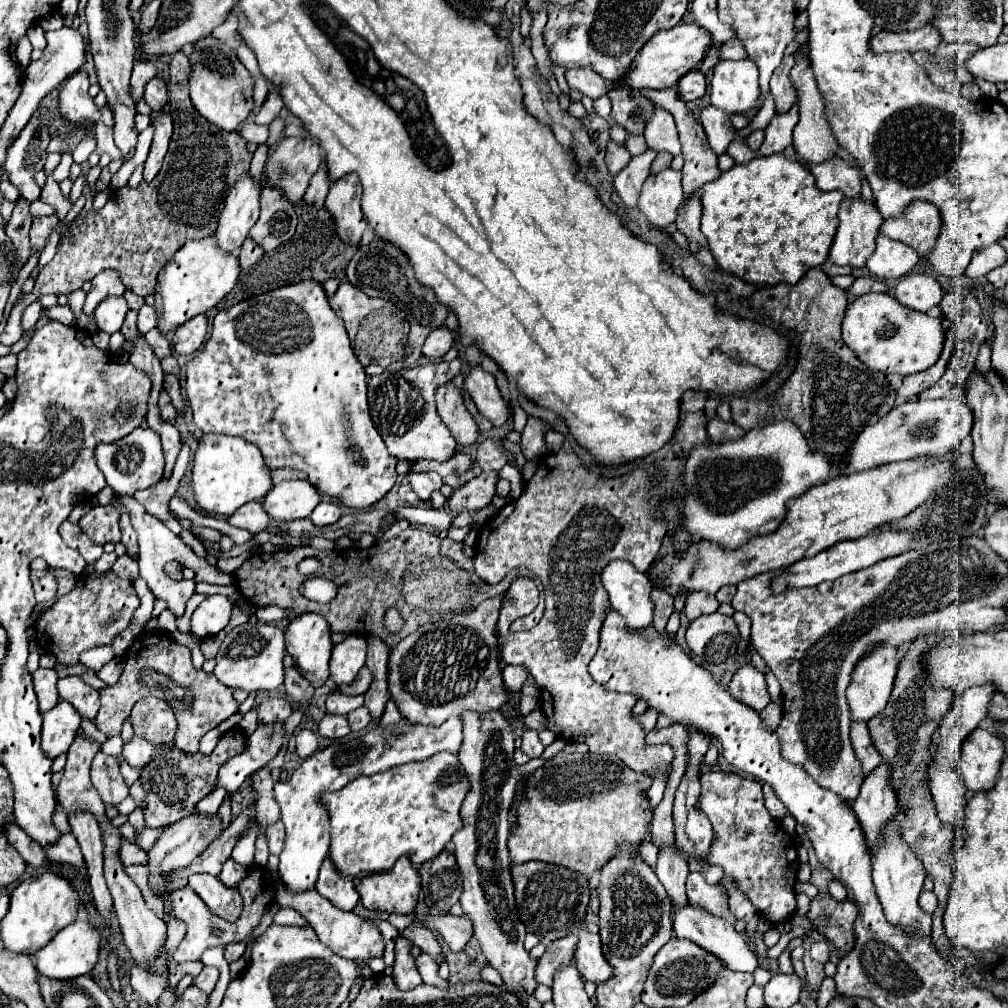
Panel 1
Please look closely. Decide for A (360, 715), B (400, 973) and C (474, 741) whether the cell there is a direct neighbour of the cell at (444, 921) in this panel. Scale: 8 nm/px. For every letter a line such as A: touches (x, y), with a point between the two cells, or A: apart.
A: apart
B: apart
C: touches (471, 921)

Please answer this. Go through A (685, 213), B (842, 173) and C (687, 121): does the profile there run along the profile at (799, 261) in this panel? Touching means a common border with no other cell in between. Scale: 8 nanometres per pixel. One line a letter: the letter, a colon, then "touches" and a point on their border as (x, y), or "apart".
A: touches (700, 219)
B: touches (820, 188)
C: touches (710, 181)

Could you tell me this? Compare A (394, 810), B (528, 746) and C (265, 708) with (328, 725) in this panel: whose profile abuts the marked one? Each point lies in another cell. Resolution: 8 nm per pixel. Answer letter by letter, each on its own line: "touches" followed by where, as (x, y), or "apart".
A: apart
B: apart
C: apart

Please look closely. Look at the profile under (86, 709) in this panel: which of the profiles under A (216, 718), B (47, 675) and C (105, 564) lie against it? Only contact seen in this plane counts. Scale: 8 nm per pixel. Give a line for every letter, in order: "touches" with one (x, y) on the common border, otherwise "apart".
A: touches (99, 704)
B: touches (57, 689)
C: apart

